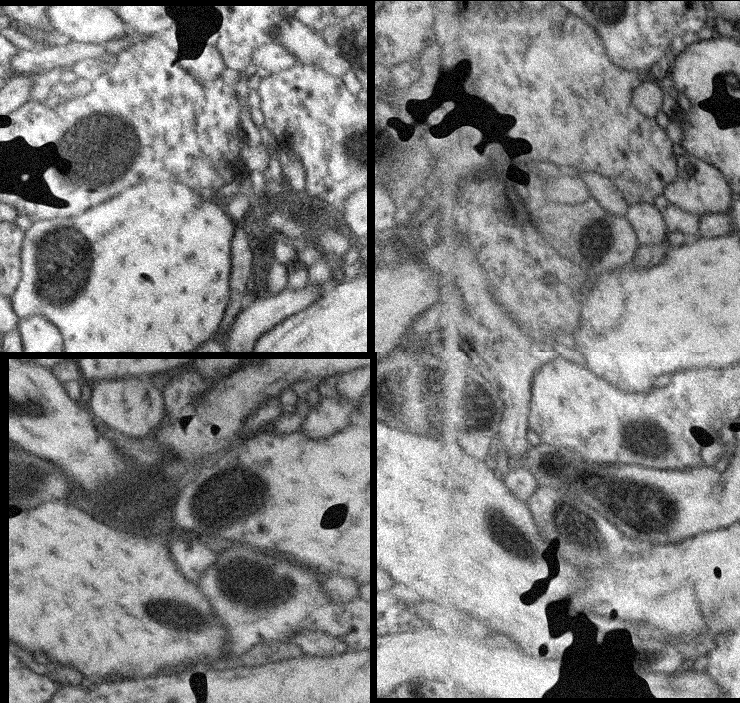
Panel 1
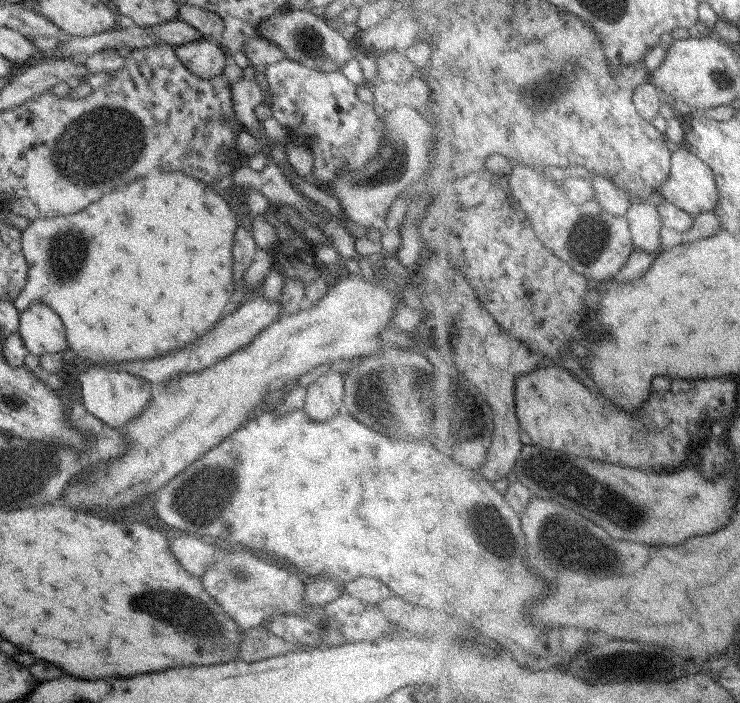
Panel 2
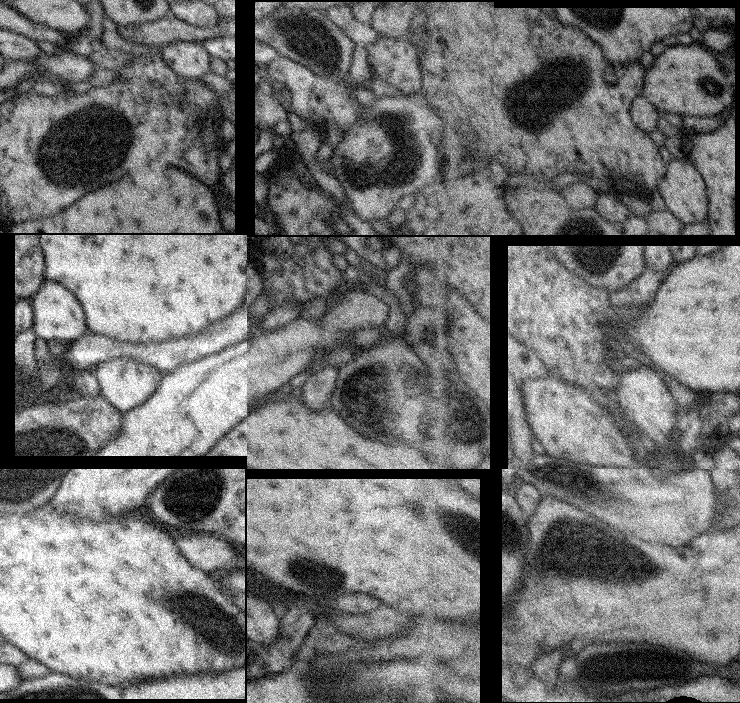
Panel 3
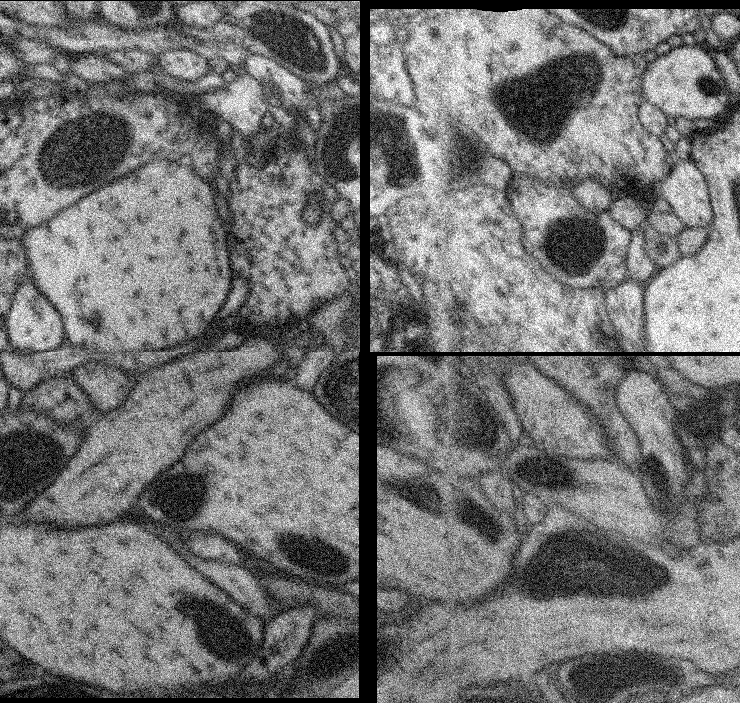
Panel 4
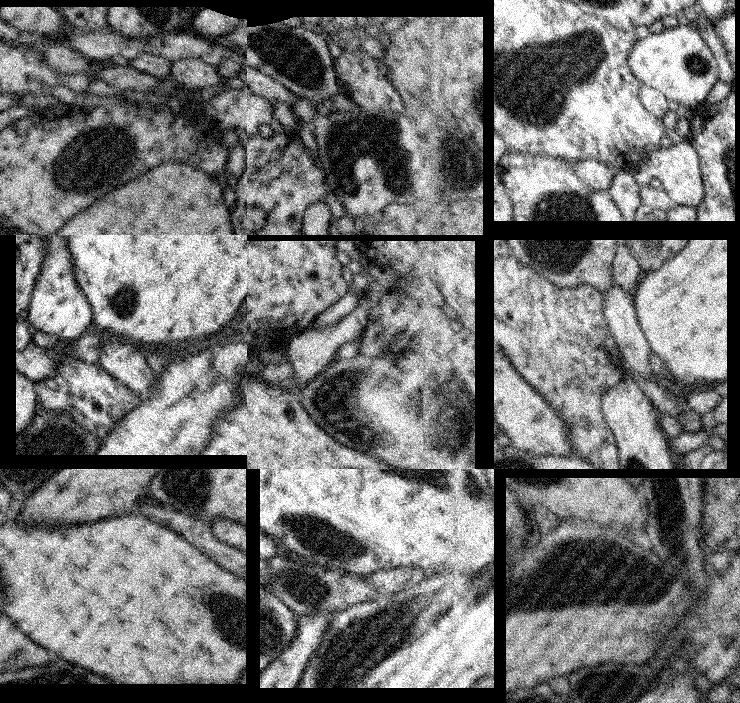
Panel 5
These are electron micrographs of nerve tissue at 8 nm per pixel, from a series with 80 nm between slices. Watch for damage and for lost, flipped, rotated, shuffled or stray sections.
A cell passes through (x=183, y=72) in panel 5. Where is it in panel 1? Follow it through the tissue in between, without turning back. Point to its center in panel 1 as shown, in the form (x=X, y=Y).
(x=204, y=63)

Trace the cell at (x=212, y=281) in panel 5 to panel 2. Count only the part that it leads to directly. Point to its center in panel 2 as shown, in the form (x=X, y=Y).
(x=143, y=272)

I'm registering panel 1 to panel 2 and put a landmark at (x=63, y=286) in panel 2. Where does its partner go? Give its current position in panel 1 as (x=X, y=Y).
(x=60, y=291)

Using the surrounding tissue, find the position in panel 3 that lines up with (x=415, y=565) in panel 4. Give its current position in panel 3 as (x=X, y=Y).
(x=395, y=571)

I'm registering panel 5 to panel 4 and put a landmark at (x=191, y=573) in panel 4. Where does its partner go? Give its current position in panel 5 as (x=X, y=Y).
(x=201, y=559)

